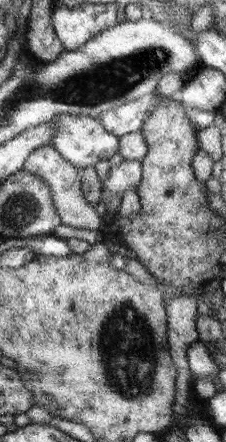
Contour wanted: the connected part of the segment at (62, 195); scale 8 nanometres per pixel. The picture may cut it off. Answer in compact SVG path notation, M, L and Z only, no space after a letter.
M52 144L34 150L25 161L23 169L42 178L49 185L53 206L63 224L89 231L98 230L102 223L102 215L97 212L95 206L85 200L80 169L65 160L65 157L61 156Z

